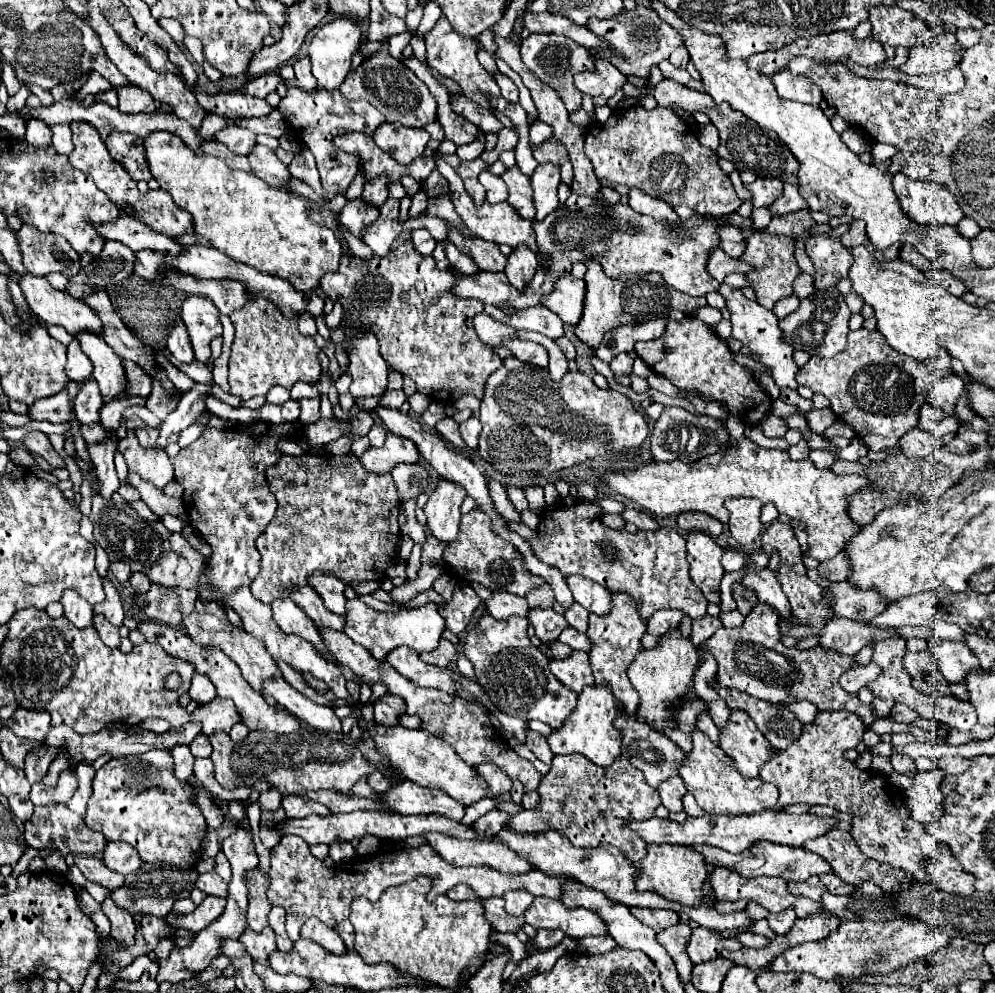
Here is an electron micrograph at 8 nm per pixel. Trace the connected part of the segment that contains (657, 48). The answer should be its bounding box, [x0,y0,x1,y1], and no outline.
[586,4,682,78]

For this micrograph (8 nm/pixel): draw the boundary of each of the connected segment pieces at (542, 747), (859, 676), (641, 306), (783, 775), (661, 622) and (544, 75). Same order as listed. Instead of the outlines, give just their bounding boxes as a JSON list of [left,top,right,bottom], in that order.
[[526,730,554,764],[840,662,880,694],[574,260,706,350],[760,712,976,896],[648,610,684,636],[520,34,592,112]]

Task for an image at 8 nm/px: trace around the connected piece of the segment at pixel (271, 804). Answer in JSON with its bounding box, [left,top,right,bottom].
[260,790,282,810]

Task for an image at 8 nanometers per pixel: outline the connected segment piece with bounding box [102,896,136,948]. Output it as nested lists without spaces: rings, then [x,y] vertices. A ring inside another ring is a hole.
[[[106,896],[104,904],[102,904],[102,910],[104,910],[104,914],[110,918],[110,924],[112,924],[110,936],[112,936],[116,942],[120,942],[124,948],[132,946],[134,934],[136,934],[136,926],[134,926],[132,916],[130,916],[126,910],[116,908],[110,896]]]

